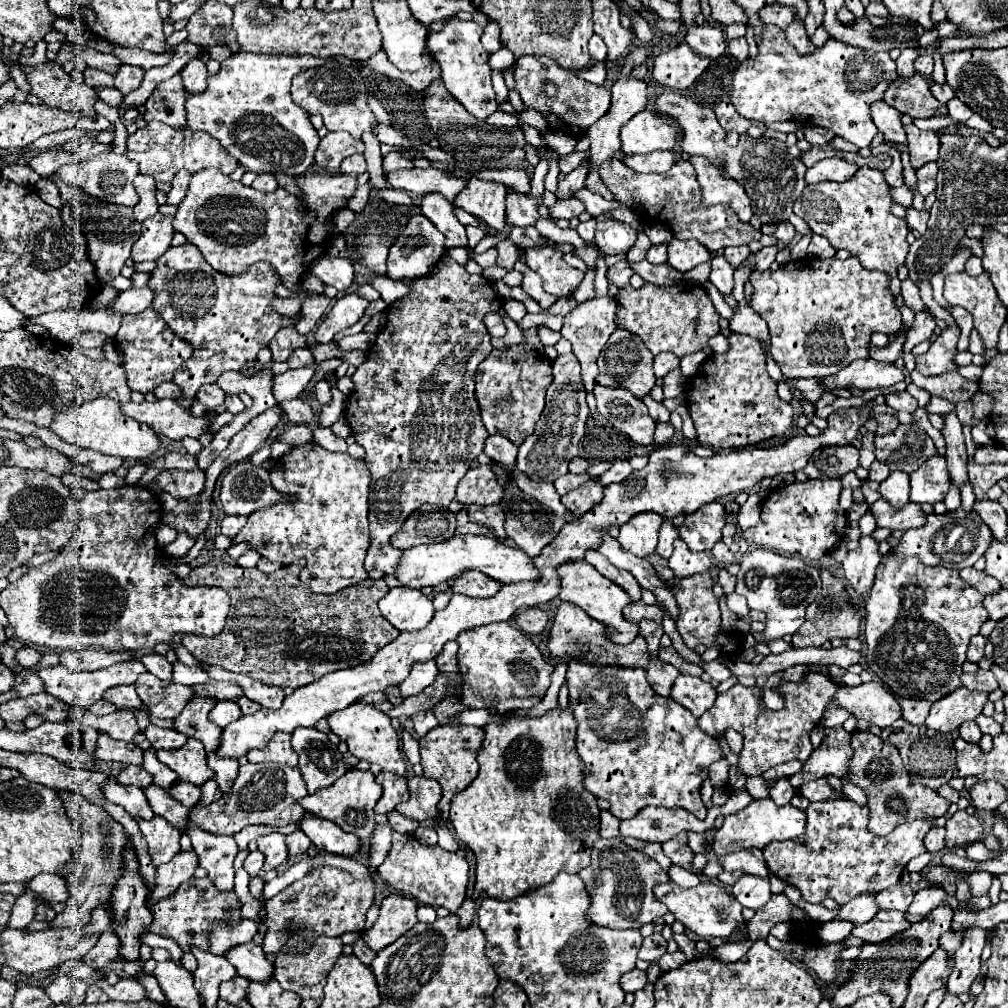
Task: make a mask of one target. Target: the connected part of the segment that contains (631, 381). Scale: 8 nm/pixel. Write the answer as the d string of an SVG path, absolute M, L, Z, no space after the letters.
M616 330L610 336L610 342L602 348L600 356L598 356L598 384L602 386L618 386L618 388L626 388L630 390L634 396L642 398L644 394L648 394L656 382L656 376L652 372L652 352L644 346L644 342L640 342L640 338L636 338L636 334L628 334L626 330Z

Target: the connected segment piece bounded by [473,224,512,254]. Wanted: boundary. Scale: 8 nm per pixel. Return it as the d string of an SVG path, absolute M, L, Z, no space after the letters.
M506 225L504 227L503 233L499 233L497 236L485 236L473 249L473 251L476 254L481 254L482 252L485 252L488 250L488 248L495 247L500 240L508 238L508 234L510 230L512 229L512 226Z

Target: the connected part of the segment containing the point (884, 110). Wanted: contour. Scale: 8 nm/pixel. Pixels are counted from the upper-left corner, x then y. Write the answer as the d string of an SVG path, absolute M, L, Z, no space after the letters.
M872 102L872 120L876 124L876 128L884 134L884 140L890 142L904 142L906 144L906 134L900 122L900 112L892 110L892 106L888 106L886 102Z

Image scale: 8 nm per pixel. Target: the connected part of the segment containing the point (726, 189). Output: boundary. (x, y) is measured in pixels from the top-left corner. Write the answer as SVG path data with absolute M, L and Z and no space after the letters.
M692 156L690 164L696 168L696 176L702 190L702 206L728 204L742 222L750 222L752 210L744 188L734 180L724 180L718 166L710 164L702 156Z

